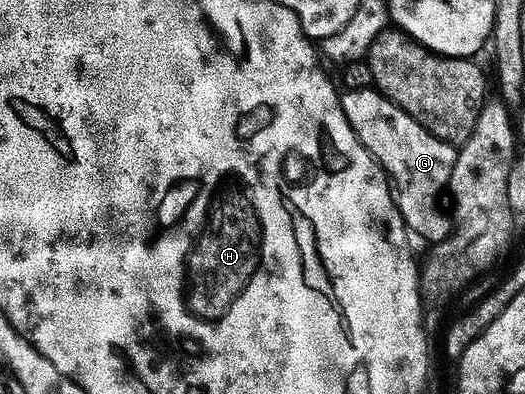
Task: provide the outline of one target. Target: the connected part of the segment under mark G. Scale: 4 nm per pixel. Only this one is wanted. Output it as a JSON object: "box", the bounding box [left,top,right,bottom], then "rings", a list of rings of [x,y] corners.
{"box":[341,88,458,244],"rings":[[[376,88],[346,89],[341,94],[341,107],[343,108],[343,116],[347,116],[355,136],[361,141],[363,148],[367,148],[367,152],[371,152],[373,159],[389,175],[389,181],[395,187],[397,207],[403,216],[406,227],[416,237],[418,234],[419,237],[426,238],[429,244],[445,241],[451,234],[451,218],[446,211],[445,214],[441,211],[441,194],[443,198],[453,171],[453,165],[457,159],[458,147],[452,146],[449,142],[440,142],[431,131],[423,128],[423,124],[416,122],[410,114],[403,112],[403,108],[399,108]]]}

